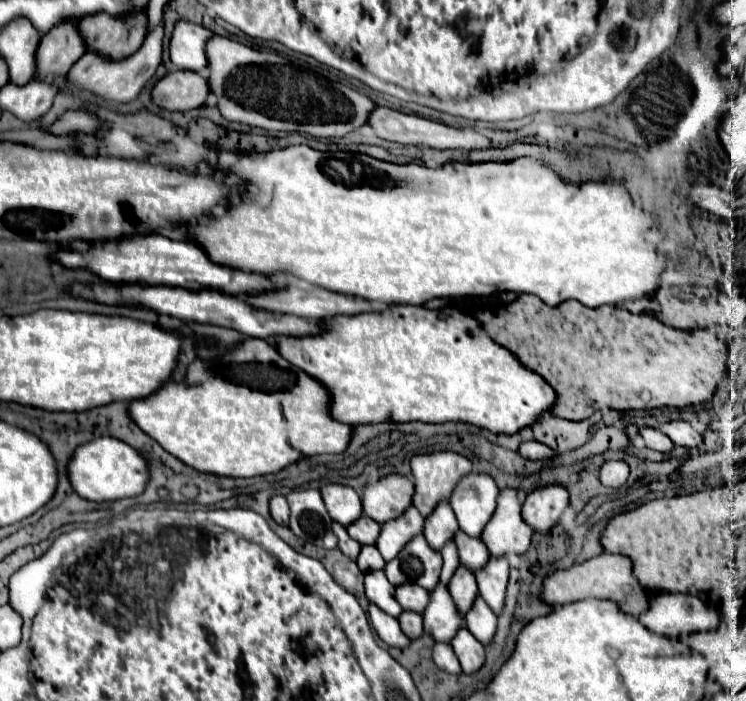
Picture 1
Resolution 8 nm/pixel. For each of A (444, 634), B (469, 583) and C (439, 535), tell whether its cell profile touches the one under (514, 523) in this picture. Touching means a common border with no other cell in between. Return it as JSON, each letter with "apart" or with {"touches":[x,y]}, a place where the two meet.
{"A":"apart","B":"apart","C":"apart"}

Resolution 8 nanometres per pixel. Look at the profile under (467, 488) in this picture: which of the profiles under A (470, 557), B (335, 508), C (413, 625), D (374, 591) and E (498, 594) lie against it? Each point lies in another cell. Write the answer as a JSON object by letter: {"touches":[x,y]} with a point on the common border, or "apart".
{"A":{"touches":[468,534]},"B":"apart","C":"apart","D":"apart","E":"apart"}

